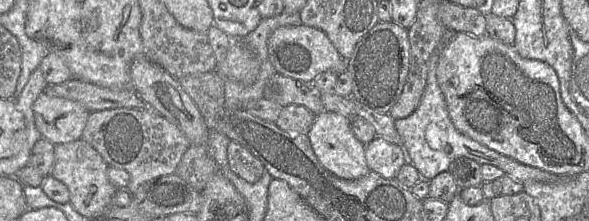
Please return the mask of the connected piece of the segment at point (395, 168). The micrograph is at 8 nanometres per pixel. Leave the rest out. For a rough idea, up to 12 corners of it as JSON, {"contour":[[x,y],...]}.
{"contour":[[380,136],[365,145],[369,169],[395,178],[408,162],[402,146]]}

